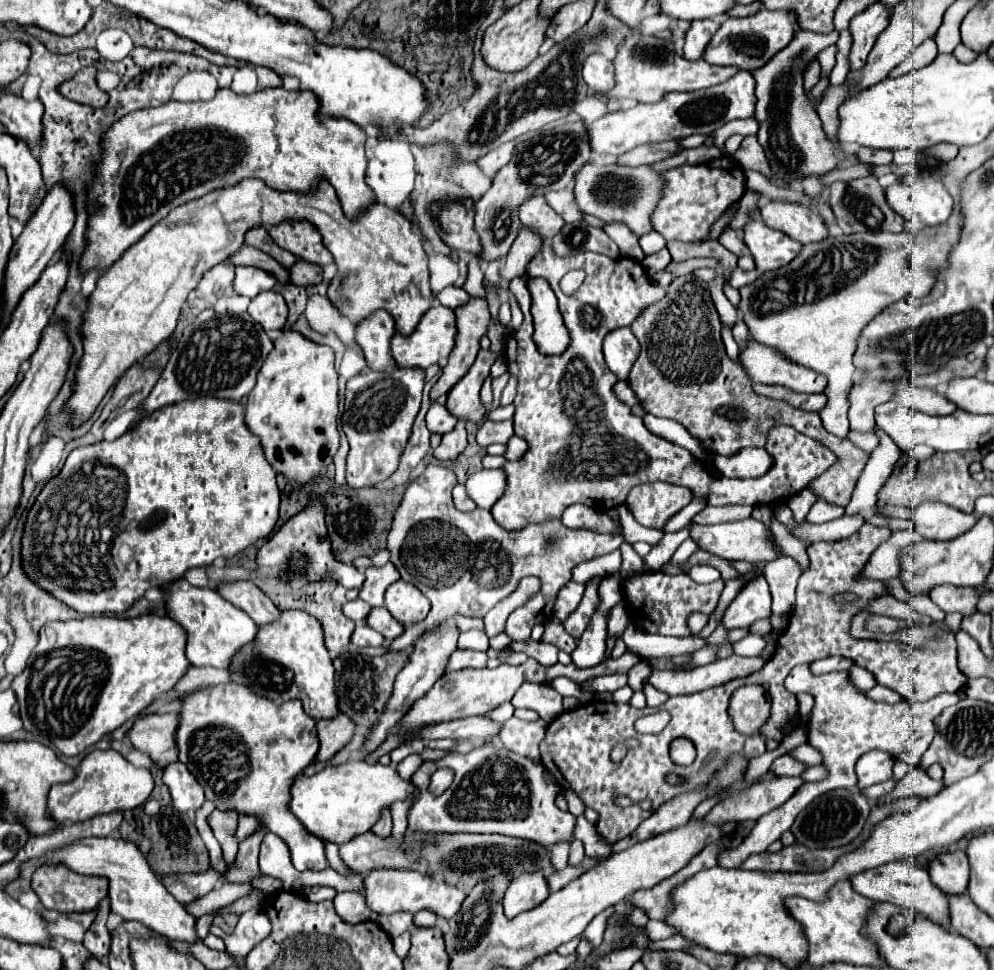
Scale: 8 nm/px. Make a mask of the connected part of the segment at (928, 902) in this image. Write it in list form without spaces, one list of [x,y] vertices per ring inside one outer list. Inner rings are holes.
[[[909,861],[887,863],[887,865],[881,865],[877,869],[869,869],[869,871],[863,871],[859,875],[853,875],[851,885],[855,891],[859,891],[859,895],[863,895],[867,899],[873,899],[879,903],[893,903],[893,905],[917,911],[919,915],[927,917],[929,921],[951,931],[949,897],[937,885],[933,885],[933,881],[929,879],[929,873],[925,869],[921,869]]]

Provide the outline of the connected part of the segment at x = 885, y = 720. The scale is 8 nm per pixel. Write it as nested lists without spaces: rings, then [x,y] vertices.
[[[797,665],[785,679],[785,687],[793,693],[805,691],[815,697],[815,707],[809,723],[809,745],[819,749],[823,753],[823,765],[829,769],[829,777],[817,783],[805,783],[785,805],[779,809],[763,815],[749,837],[735,849],[727,849],[719,857],[721,867],[737,867],[741,865],[751,853],[765,851],[773,841],[777,841],[785,831],[791,829],[795,817],[819,795],[833,791],[833,789],[853,789],[857,785],[857,773],[855,763],[857,759],[867,753],[869,749],[885,749],[895,759],[905,759],[909,765],[919,767],[923,751],[929,749],[933,737],[935,737],[935,717],[949,705],[959,701],[957,693],[943,693],[937,699],[929,699],[925,703],[913,703],[913,701],[899,701],[895,705],[889,703],[877,703],[869,699],[863,691],[855,689],[847,677],[847,671],[839,673],[827,673],[821,677],[811,675],[809,665]]]

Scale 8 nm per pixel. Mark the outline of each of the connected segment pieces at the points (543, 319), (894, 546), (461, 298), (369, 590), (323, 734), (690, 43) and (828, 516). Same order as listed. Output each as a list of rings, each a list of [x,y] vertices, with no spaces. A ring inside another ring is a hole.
[[[531,277],[527,285],[532,297],[531,313],[535,325],[533,339],[537,341],[537,347],[547,355],[563,353],[569,345],[569,335],[557,309],[557,297],[553,289],[541,277]]]
[[[895,531],[883,545],[877,547],[877,551],[871,555],[869,563],[865,565],[861,577],[865,579],[899,579],[899,553],[913,541],[917,541],[919,535],[915,531]]]
[[[449,285],[449,287],[445,287],[445,289],[441,289],[441,291],[437,293],[437,299],[439,299],[441,305],[445,305],[445,307],[449,307],[449,309],[455,309],[455,307],[459,307],[459,305],[465,305],[467,299],[469,299],[469,295],[467,295],[467,291],[465,291],[463,287]]]
[[[387,563],[383,567],[369,567],[365,575],[367,575],[367,579],[365,579],[363,587],[361,587],[359,597],[363,601],[367,601],[371,607],[381,607],[387,587],[401,579],[399,571],[395,569],[393,563]]]
[[[337,715],[331,721],[317,721],[317,735],[319,735],[319,753],[315,763],[333,759],[353,737],[355,721],[347,715]]]
[[[717,19],[693,21],[687,35],[685,35],[685,53],[683,53],[683,57],[687,57],[689,61],[701,59],[707,43],[715,35],[715,31],[719,29],[719,23],[721,21],[717,21]]]
[[[817,501],[809,515],[807,515],[807,523],[825,523],[825,521],[831,521],[831,519],[837,519],[839,515],[843,515],[843,507],[837,507],[837,505],[831,505],[831,503],[825,503],[825,501]]]

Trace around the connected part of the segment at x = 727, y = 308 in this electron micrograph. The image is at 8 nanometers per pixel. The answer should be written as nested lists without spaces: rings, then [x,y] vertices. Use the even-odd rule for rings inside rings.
[[[721,275],[715,277],[715,279],[709,283],[711,299],[713,299],[713,303],[715,303],[715,309],[717,309],[719,317],[721,317],[721,321],[725,321],[727,325],[733,327],[733,323],[737,321],[737,309],[727,301],[727,297],[725,297],[725,293],[723,293],[723,285],[725,285],[725,281],[723,281]]]

